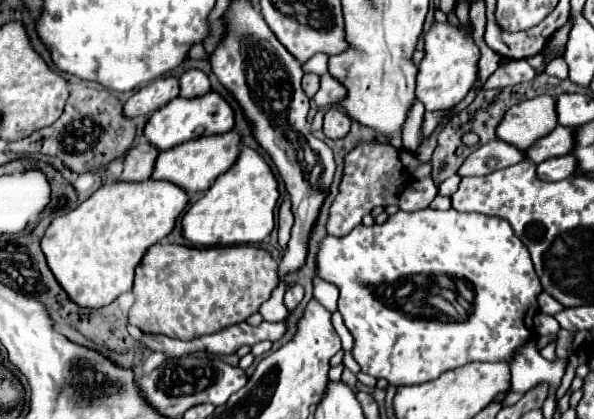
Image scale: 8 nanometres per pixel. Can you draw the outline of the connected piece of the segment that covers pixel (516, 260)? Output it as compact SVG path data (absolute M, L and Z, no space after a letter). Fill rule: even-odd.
M431 208L417 212L397 212L381 226L359 224L347 236L327 236L321 242L317 254L317 268L319 278L335 284L341 292L339 312L355 338L353 358L361 366L361 372L375 378L385 378L395 386L435 380L443 372L465 366L469 362L509 362L513 350L533 336L537 292L543 290L525 244L513 234L507 220L485 214L455 212L453 208L445 212ZM421 272L425 272L425 276L433 272L465 276L465 280L473 284L473 294L479 296L479 302L473 302L469 320L461 324L437 324L433 318L415 316L413 294L419 292Z

